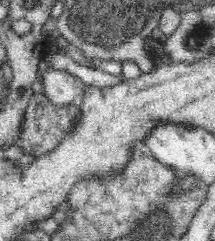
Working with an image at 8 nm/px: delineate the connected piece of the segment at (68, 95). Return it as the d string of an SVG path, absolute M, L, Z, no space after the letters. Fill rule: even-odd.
M49 65L40 73L40 77L43 93L59 106L72 102L85 89L85 84L76 75Z

